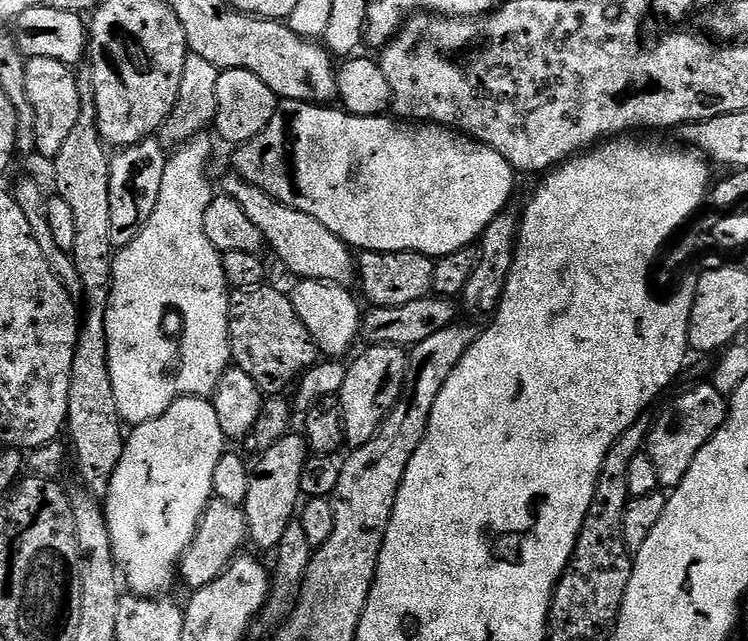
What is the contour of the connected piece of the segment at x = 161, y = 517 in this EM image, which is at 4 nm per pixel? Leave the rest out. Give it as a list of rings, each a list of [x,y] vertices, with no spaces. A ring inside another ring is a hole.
[[[199,396],[175,400],[161,416],[145,424],[137,424],[129,432],[132,433],[127,433],[124,449],[102,496],[104,522],[110,536],[112,563],[123,583],[124,580],[128,583],[127,591],[133,596],[160,598],[171,593],[168,591],[172,588],[172,579],[177,579],[180,557],[191,544],[200,525],[200,516],[213,499],[214,466],[218,466],[224,457],[226,437],[218,426],[212,404]]]

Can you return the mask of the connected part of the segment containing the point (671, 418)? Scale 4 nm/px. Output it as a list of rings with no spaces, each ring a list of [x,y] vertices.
[[[704,382],[681,396],[676,396],[660,412],[660,417],[651,421],[646,441],[646,455],[654,464],[660,488],[671,490],[682,482],[690,462],[706,446],[706,442],[724,425],[728,417],[728,400],[711,382]]]

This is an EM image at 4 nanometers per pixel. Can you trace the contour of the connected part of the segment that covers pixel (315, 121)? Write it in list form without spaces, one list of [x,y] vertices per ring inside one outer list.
[[[286,100],[279,106],[280,112],[278,108],[278,114],[273,115],[271,122],[262,131],[243,141],[235,149],[235,175],[244,183],[252,184],[259,192],[264,192],[270,200],[276,200],[277,203],[285,204],[287,208],[293,208],[302,214],[310,214],[310,218],[322,222],[322,226],[330,230],[330,234],[343,240],[349,249],[366,252],[417,252],[429,258],[453,256],[456,252],[471,249],[479,241],[489,222],[509,207],[508,199],[512,196],[512,187],[516,184],[515,178],[517,179],[513,168],[500,154],[490,150],[490,146],[479,144],[477,140],[471,140],[451,128],[443,128],[440,124],[431,122],[401,122],[388,114],[351,116],[349,112],[336,106],[303,104],[301,100]]]

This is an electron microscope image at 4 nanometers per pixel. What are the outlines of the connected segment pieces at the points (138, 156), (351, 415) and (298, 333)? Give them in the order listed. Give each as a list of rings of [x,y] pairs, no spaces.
[[[149,138],[139,144],[121,148],[108,161],[108,242],[113,249],[125,248],[139,232],[141,223],[149,211],[150,201],[155,197],[164,173],[165,153],[160,153],[155,139]]]
[[[373,344],[363,349],[365,352],[353,364],[347,365],[348,373],[338,394],[338,411],[342,425],[342,440],[349,449],[361,448],[376,435],[376,429],[396,404],[404,384],[406,367],[405,349],[394,346]]]
[[[244,286],[239,290],[233,291],[228,298],[228,347],[230,349],[230,360],[235,367],[242,370],[242,374],[246,374],[246,378],[250,378],[264,394],[280,394],[280,391],[291,385],[301,374],[308,371],[313,364],[317,363],[318,353],[316,351],[316,344],[308,337],[308,331],[302,326],[302,322],[294,314],[294,306],[288,301],[287,295],[282,291],[279,292],[276,288],[252,288],[256,286]]]

